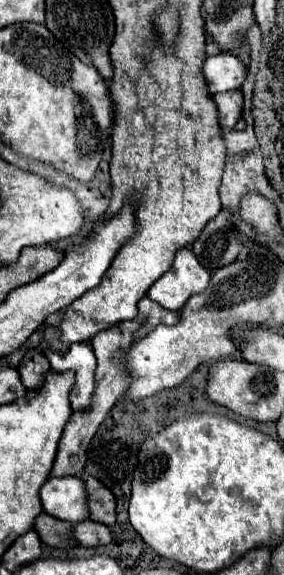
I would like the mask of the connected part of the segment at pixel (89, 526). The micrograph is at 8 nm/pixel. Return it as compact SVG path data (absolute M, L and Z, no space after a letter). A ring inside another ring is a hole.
M85 519L85 521L79 521L77 525L73 525L71 537L81 547L107 545L107 543L111 543L111 529L107 525L101 525L101 523Z

